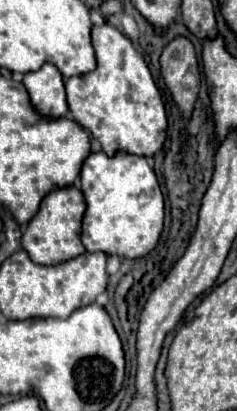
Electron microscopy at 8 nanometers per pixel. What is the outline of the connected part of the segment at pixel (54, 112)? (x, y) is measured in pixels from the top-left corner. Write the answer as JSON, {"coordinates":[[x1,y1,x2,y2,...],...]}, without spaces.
{"coordinates":[[44,64,40,70,24,74,22,84,38,114,52,120,68,116,64,78,54,64]]}

